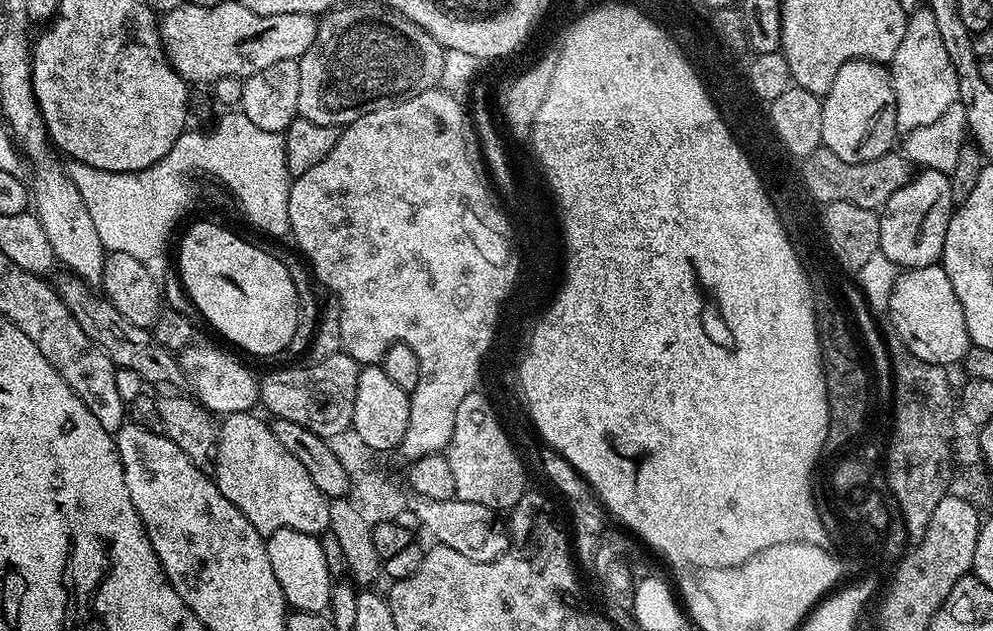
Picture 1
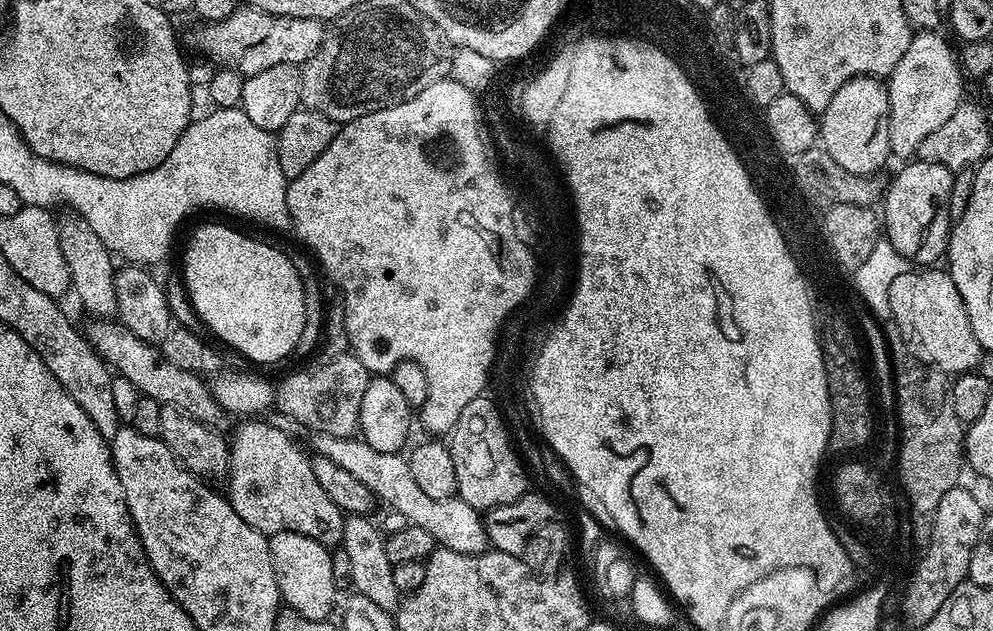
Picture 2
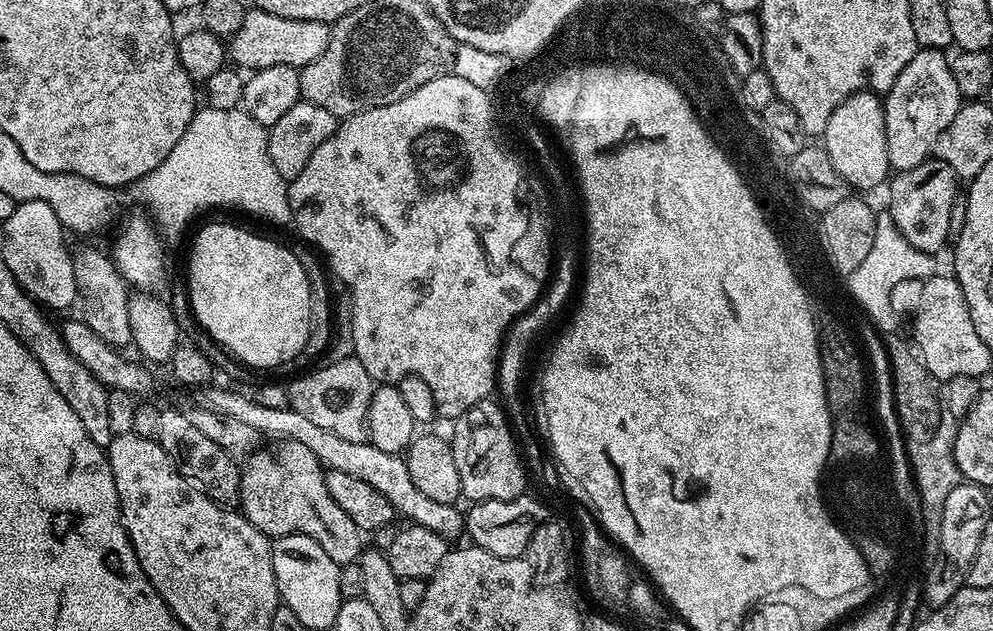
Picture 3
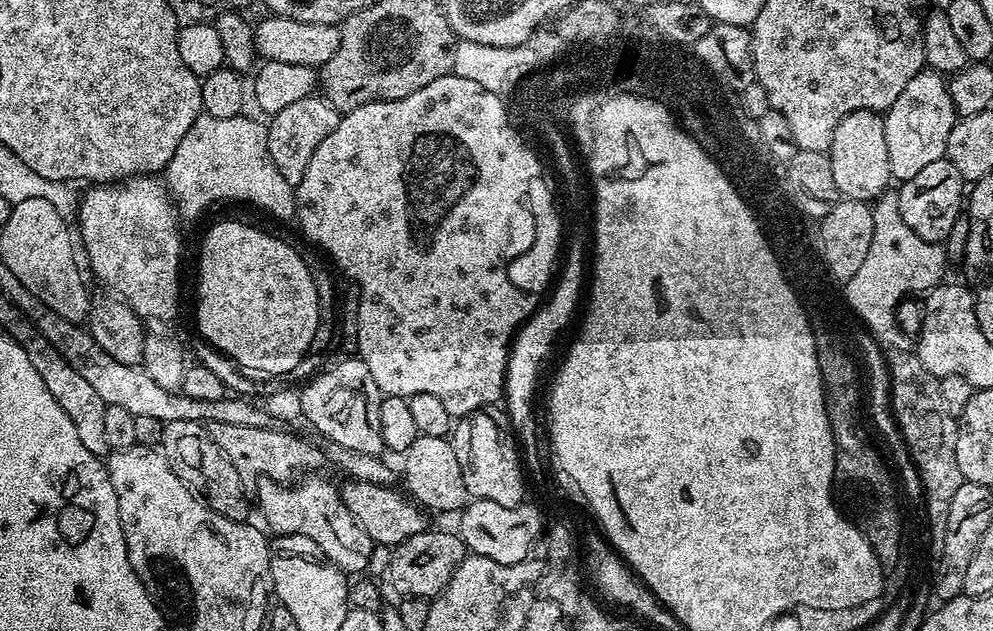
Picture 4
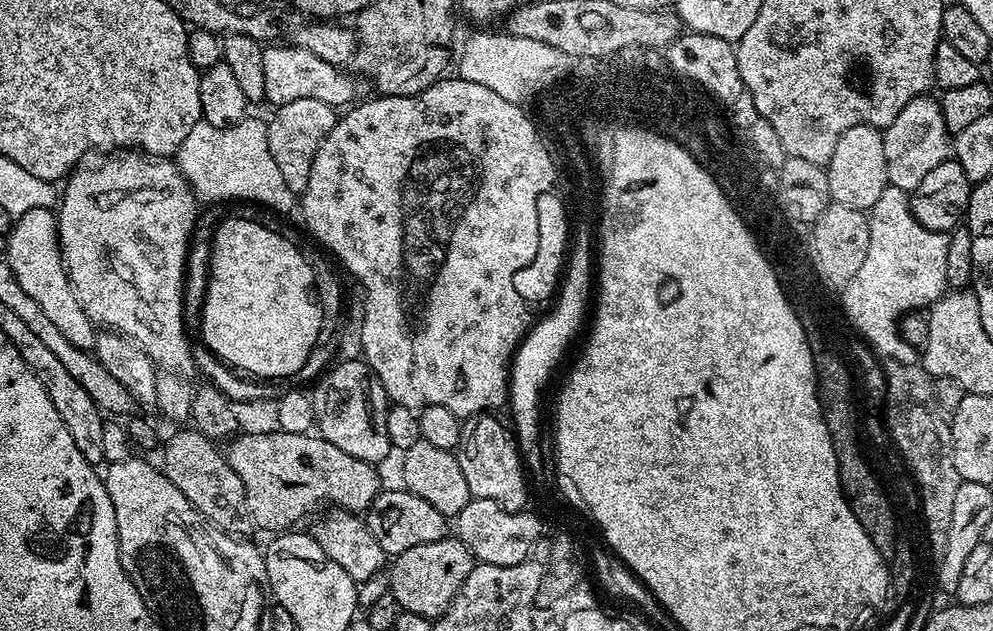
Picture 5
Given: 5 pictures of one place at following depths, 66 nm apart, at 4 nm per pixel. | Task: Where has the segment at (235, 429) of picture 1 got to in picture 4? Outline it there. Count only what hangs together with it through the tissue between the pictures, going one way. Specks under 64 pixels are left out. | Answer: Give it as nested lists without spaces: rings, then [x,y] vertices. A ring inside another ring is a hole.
[[[312,478],[292,483],[261,479],[255,485],[254,504],[255,507],[256,504],[260,507],[260,512],[268,523],[267,531],[276,536],[310,538],[310,542],[316,543],[318,550],[322,550],[322,554],[326,554],[326,558],[330,558],[330,562],[334,562],[334,566],[341,568],[344,573],[367,573],[364,571],[367,570],[374,551],[370,534],[366,534],[366,530],[358,526],[354,514],[346,510],[340,497],[340,489],[335,483],[332,485],[328,480],[308,479]]]

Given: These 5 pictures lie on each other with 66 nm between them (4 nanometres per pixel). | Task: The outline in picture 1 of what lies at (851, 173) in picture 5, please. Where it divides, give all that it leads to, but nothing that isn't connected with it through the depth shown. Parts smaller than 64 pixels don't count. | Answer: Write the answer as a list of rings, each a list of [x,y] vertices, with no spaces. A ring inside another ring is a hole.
[[[851,60],[838,70],[834,78],[834,86],[830,86],[828,95],[823,97],[822,136],[823,147],[829,148],[842,162],[870,162],[874,158],[882,158],[882,154],[893,151],[892,144],[898,140],[896,126],[896,99],[894,86],[889,69],[882,64],[875,64],[873,60]]]

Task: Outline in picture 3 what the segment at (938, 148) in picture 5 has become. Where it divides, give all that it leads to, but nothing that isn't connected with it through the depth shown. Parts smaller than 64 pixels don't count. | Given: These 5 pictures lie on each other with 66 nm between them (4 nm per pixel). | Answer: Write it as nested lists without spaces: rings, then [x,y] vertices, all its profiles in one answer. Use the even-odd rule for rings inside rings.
[[[920,48],[906,64],[906,70],[898,74],[898,82],[894,82],[883,101],[889,169],[900,173],[921,166],[935,153],[942,130],[954,122],[962,103],[949,57],[935,48]]]

